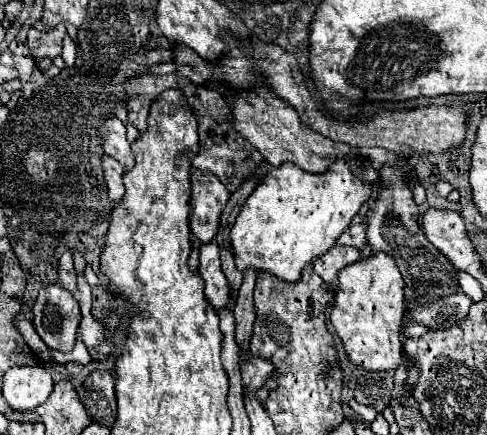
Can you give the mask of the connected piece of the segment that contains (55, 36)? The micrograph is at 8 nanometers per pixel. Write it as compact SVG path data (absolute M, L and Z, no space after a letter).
M59 23L53 31L49 33L41 33L39 29L31 27L29 33L27 33L27 39L29 39L29 51L33 57L61 57L61 51L63 51L63 37L65 37L65 25Z

